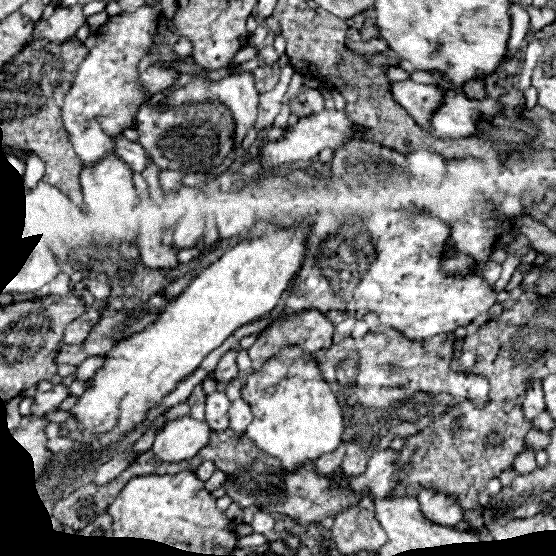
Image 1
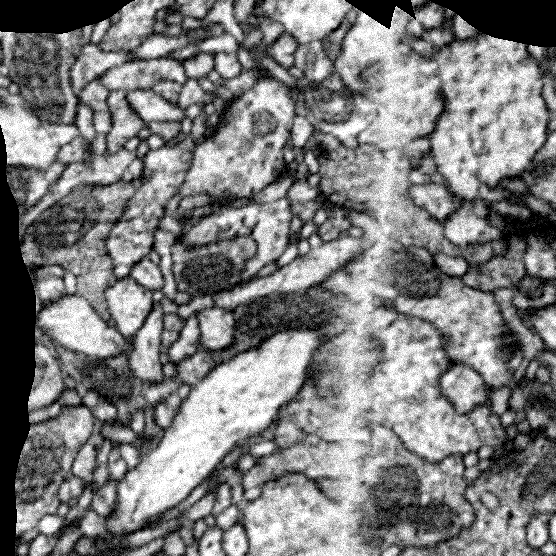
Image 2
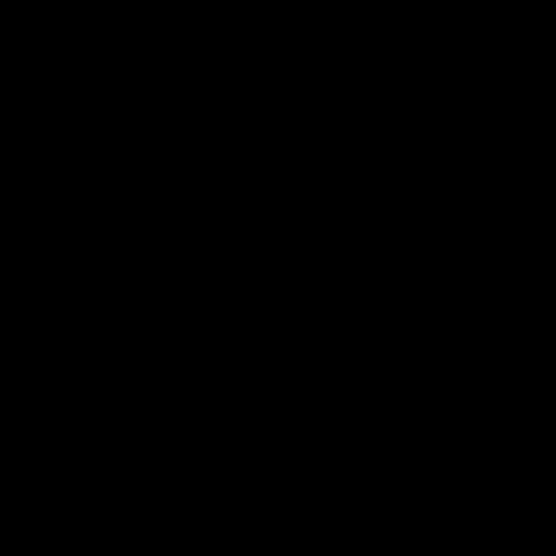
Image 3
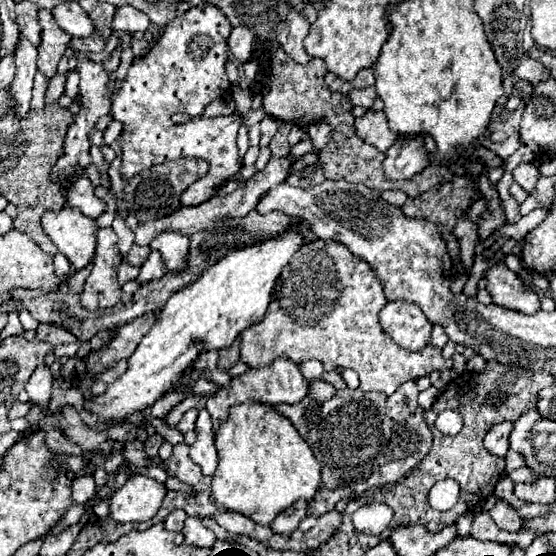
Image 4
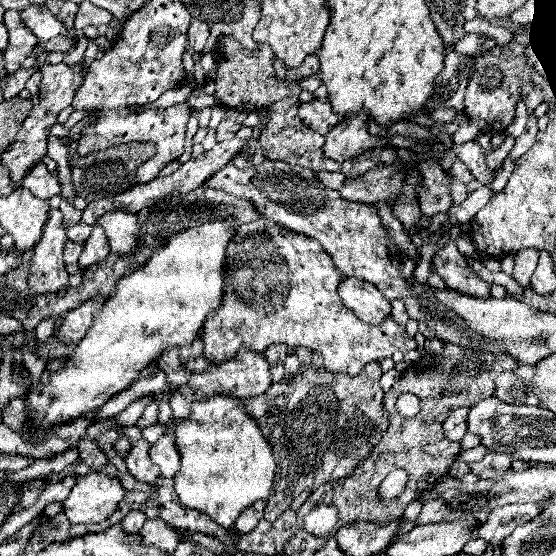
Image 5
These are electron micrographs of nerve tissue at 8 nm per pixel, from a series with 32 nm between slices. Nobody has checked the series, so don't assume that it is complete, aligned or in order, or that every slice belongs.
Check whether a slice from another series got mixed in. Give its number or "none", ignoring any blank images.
none

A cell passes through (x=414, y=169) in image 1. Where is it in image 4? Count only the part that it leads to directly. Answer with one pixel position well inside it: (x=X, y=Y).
(x=396, y=197)

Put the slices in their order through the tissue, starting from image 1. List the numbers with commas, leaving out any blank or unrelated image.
1, 2, 5, 4

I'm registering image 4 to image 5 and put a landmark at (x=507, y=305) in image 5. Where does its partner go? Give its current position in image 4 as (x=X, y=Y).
(x=551, y=317)

